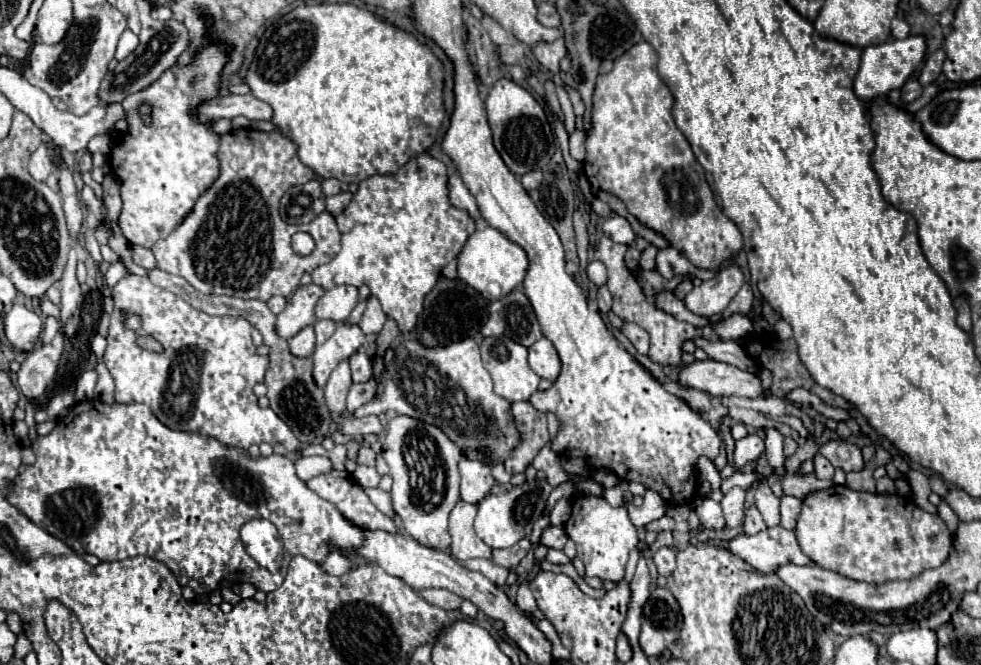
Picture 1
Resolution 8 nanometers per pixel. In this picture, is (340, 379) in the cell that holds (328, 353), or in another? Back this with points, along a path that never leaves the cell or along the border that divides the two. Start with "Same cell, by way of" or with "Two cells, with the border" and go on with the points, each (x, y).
Two cells, with the border (323, 388), (326, 386), (326, 383), (328, 382), (328, 379), (330, 378), (332, 371), (342, 361), (349, 360)

